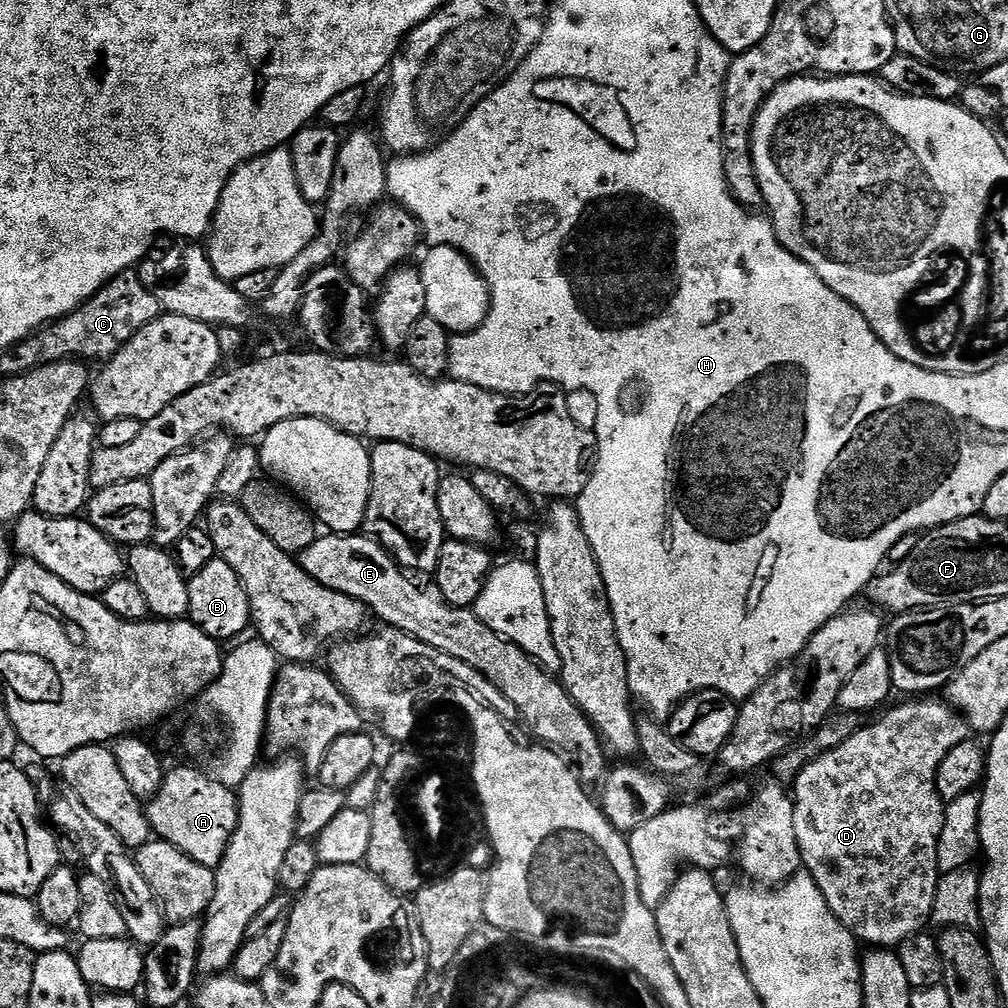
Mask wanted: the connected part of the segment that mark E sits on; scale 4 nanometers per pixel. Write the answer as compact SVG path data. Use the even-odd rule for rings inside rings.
M320 534L305 552L299 553L298 559L302 570L306 570L314 582L322 582L322 586L362 602L369 613L387 627L402 630L426 642L426 646L434 646L434 650L442 650L442 654L450 654L450 658L458 658L458 662L466 662L466 666L474 666L474 670L494 682L494 686L518 706L520 720L532 727L541 745L563 754L575 765L581 781L589 782L601 775L606 749L563 683L514 642L490 630L472 608L450 606L434 582L428 582L425 588L415 584L412 581L415 579L371 535Z

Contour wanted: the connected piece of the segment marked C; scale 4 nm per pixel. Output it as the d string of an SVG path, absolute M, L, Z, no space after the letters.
M129 270L108 280L96 293L77 308L36 329L31 335L21 340L21 373L41 368L44 364L53 364L59 360L79 360L81 362L107 362L142 326L149 324L161 315L162 309L158 298L146 290L140 280L139 271Z

